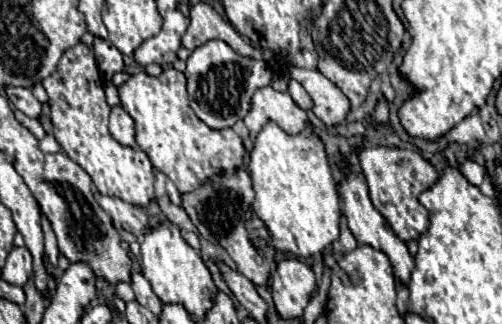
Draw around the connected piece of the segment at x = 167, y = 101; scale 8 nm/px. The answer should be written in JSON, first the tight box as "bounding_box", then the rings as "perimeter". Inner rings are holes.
{"bounding_box":[119,68,247,194],"perimeter":[[[173,68],[163,70],[161,76],[139,72],[121,84],[119,98],[123,110],[135,120],[137,144],[149,156],[151,164],[173,180],[181,194],[197,190],[211,182],[213,176],[221,176],[227,170],[227,164],[235,170],[243,166],[247,152],[241,136],[235,134],[233,128],[213,130],[195,116],[189,106],[183,72]]]}

